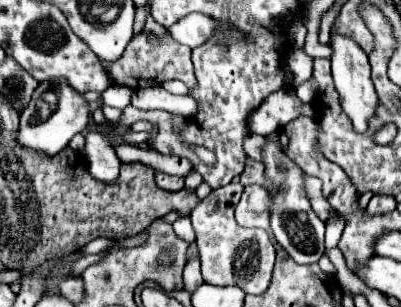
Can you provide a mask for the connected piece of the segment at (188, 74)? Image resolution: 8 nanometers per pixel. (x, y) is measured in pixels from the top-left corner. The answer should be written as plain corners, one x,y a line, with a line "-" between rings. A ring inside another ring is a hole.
150,16
146,18
146,24
144,24
142,32
132,38
128,48
124,50
124,54
116,62
100,60
100,64
106,70
106,74
112,78
114,84
127,86
132,90
148,86
160,86
160,84
164,84
168,80
180,80
188,88
196,88
196,76
194,76
194,70
192,70
190,48
178,44
176,40
170,40
170,36
166,36
166,28
156,24
-
146,32
154,32
158,38
162,38
162,44
160,46
152,46
148,42
148,38
146,38

